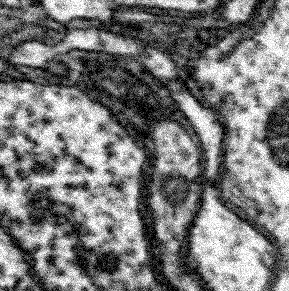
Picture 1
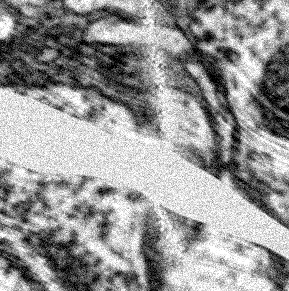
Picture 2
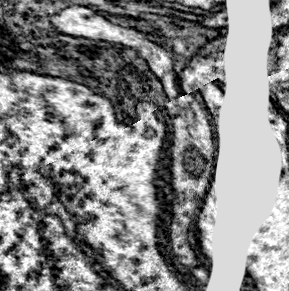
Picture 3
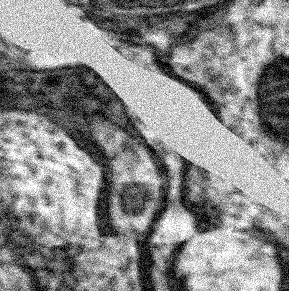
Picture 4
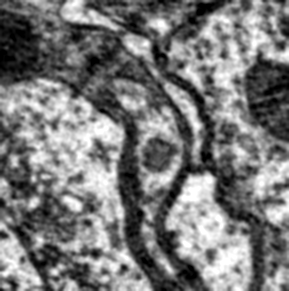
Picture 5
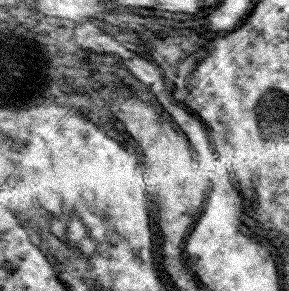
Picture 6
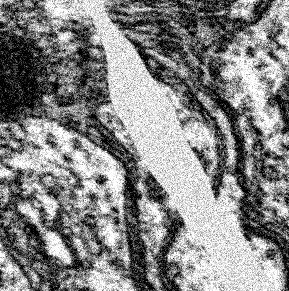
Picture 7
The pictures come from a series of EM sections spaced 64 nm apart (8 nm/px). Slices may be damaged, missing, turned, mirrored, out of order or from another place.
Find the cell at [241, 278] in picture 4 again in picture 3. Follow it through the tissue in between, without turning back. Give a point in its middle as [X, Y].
[276, 245]

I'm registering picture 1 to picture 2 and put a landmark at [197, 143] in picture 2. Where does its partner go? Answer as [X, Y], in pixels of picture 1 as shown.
[183, 165]

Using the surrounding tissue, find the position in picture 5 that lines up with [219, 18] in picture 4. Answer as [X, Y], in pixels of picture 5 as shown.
[212, 18]

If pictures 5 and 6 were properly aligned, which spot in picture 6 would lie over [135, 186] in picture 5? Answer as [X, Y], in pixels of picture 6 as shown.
[160, 206]

